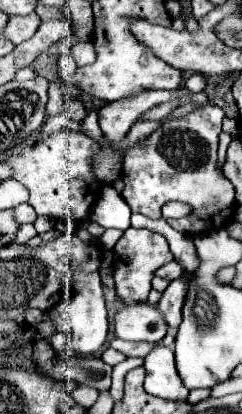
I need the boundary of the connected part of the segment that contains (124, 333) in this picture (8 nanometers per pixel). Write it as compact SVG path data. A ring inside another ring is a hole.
M148 302L134 306L122 304L118 314L114 316L114 326L118 338L136 342L160 342L168 330L164 318L160 318L160 312L156 312L156 306Z

